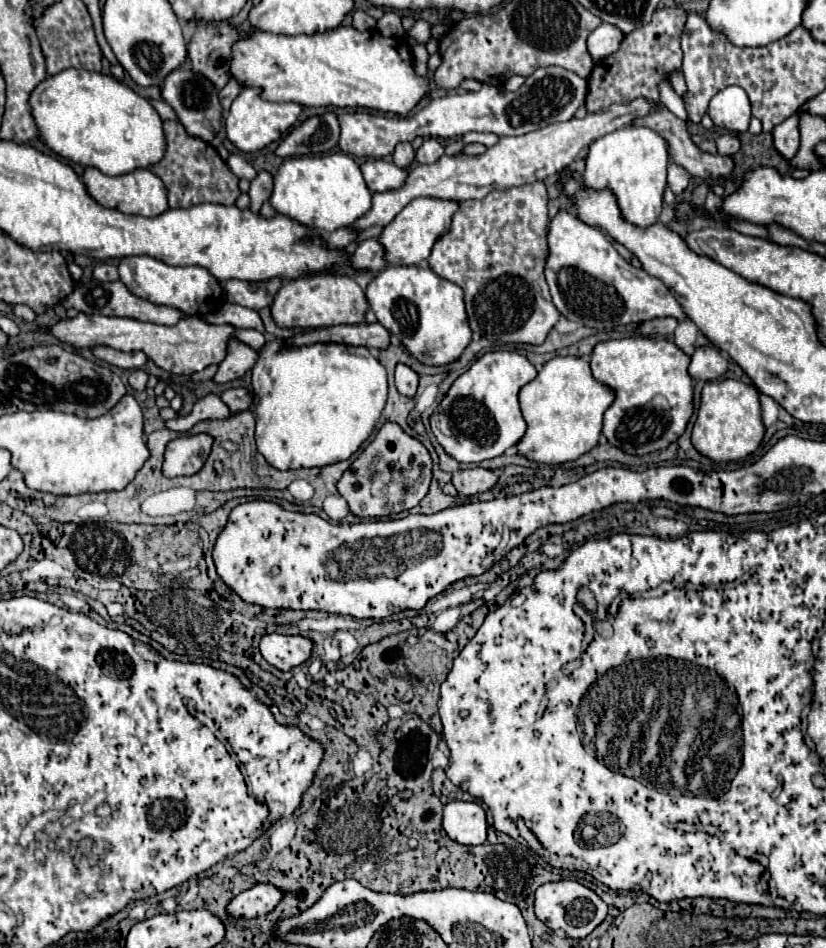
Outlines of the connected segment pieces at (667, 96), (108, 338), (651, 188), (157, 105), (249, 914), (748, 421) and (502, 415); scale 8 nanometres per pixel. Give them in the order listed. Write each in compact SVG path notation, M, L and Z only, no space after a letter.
M664 81L660 85L660 101L682 121L688 121L688 113L686 113L686 107L684 107L684 101L682 97L676 95L676 91L672 89L672 85L668 81Z
M78 313L74 319L60 319L48 329L58 341L72 347L96 347L106 345L118 351L144 351L158 367L174 375L192 375L202 371L212 363L220 363L226 357L226 343L232 337L246 343L254 351L260 351L266 343L264 335L256 329L236 329L232 325L208 325L198 317L180 319L176 325L156 325L126 317L106 317L106 315L86 315Z
M622 127L596 139L586 155L586 169L582 173L582 185L586 189L608 189L618 201L622 217L646 229L658 221L662 211L662 195L666 189L666 167L668 167L666 141L648 127Z
M150 99L149 101L163 120L176 121L176 115L172 113L172 109L170 109L170 107L168 107L168 104L166 104L164 101L153 99Z
M254 885L252 889L242 891L236 895L228 905L226 911L230 917L244 917L254 919L270 913L282 897L282 891L274 885Z
M738 379L708 381L700 393L698 419L692 429L692 445L696 451L712 461L736 461L758 449L764 437L760 421L760 399L754 385Z
M490 351L478 357L466 373L462 373L448 389L444 399L438 403L434 413L430 415L430 429L436 437L436 441L442 445L442 449L460 463L480 463L484 459L492 459L502 455L508 447L516 445L520 437L524 435L526 421L520 413L518 405L518 391L522 385L532 381L536 377L534 365L516 351Z

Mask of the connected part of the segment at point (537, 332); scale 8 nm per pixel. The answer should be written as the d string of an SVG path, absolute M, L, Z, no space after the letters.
M544 181L492 191L484 199L460 201L450 229L436 239L430 251L430 267L464 289L470 329L492 343L544 343L560 317L544 279L546 203Z

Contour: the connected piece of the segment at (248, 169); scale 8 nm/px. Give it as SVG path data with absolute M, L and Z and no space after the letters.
M232 153L232 155L226 159L226 165L228 165L228 169L230 169L236 177L240 177L240 179L252 181L252 177L256 177L254 167L252 167L242 155L238 155L238 153Z

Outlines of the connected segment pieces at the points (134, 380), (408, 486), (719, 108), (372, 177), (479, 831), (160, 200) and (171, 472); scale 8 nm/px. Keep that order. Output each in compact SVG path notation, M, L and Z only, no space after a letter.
M136 369L130 373L130 385L136 389L136 391L144 391L146 389L146 381L148 381L148 373L142 371L142 369Z
M384 423L374 441L344 471L338 491L356 517L386 517L416 507L428 493L432 479L432 459L426 447L406 435L396 423Z
M736 85L718 91L708 105L708 115L720 129L728 129L732 133L746 131L752 117L746 91Z
M368 159L360 165L360 171L370 191L388 191L404 185L404 169L384 159Z
M448 803L442 827L450 839L462 845L482 845L486 841L486 813L478 803Z
M86 167L82 181L86 185L88 195L110 209L118 209L122 213L130 213L130 215L144 215L144 217L156 217L160 213L164 213L168 209L168 201L166 201L166 193L164 193L164 183L160 181L160 177L156 177L152 171L148 169L136 169L132 173L124 173L124 175L104 175L94 167Z
M208 433L184 435L178 439L172 439L164 451L162 473L166 477L198 473L212 451L212 443L214 443L214 437Z

